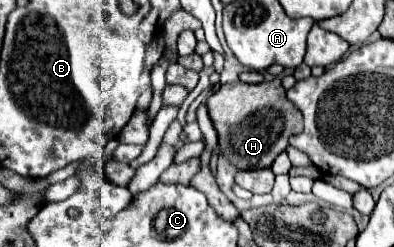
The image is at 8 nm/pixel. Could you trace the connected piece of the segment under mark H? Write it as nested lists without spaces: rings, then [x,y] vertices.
[[[279,78],[261,84],[245,84],[241,80],[223,84],[209,96],[209,116],[219,136],[221,154],[237,170],[271,168],[273,160],[287,148],[289,136],[303,130],[303,116],[287,100]]]

